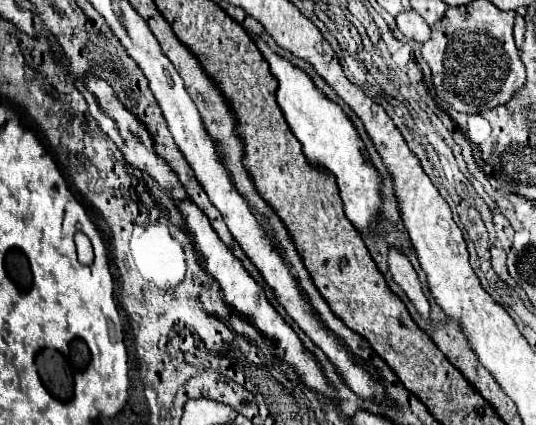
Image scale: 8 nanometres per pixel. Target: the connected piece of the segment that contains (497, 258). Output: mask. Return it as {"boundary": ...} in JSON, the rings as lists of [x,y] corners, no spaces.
{"boundary":[[[491,246],[491,266],[493,266],[493,270],[497,272],[497,276],[499,276],[503,282],[513,284],[513,278],[509,276],[507,266],[505,266],[505,252],[503,252],[501,248],[497,248],[497,246]]]}

